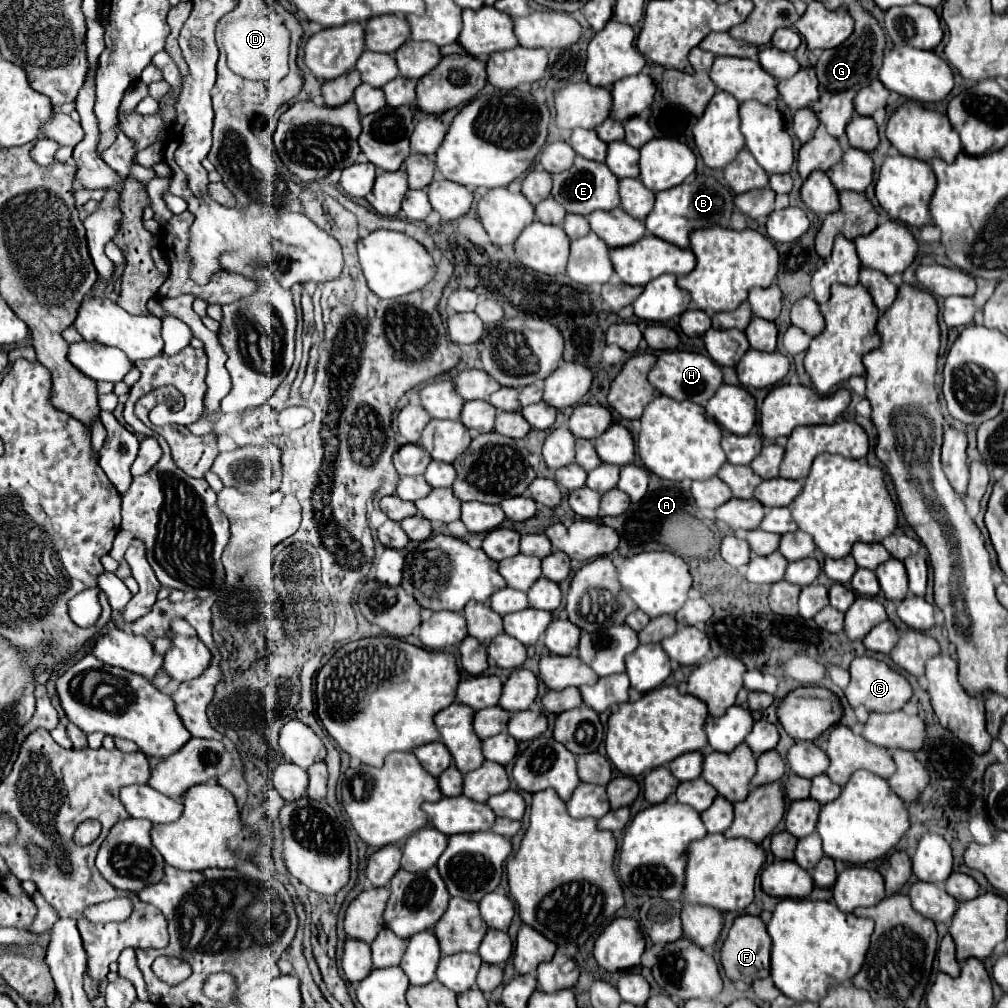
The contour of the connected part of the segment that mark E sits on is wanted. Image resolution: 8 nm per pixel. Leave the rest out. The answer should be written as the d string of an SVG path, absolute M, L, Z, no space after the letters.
M581 156L575 158L575 164L561 172L553 174L553 198L571 214L587 216L595 210L613 210L619 206L619 180L609 172L607 164L585 160Z

